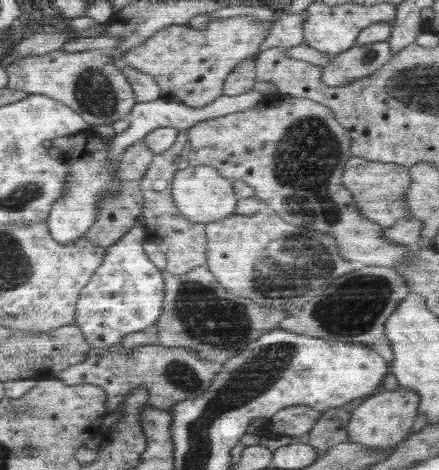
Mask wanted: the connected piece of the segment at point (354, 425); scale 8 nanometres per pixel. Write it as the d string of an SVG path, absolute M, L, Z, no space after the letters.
M399 386L393 391L377 390L360 406L353 410L347 427L347 442L357 443L369 451L389 452L403 442L411 433L410 429L419 413L420 397L412 389Z

